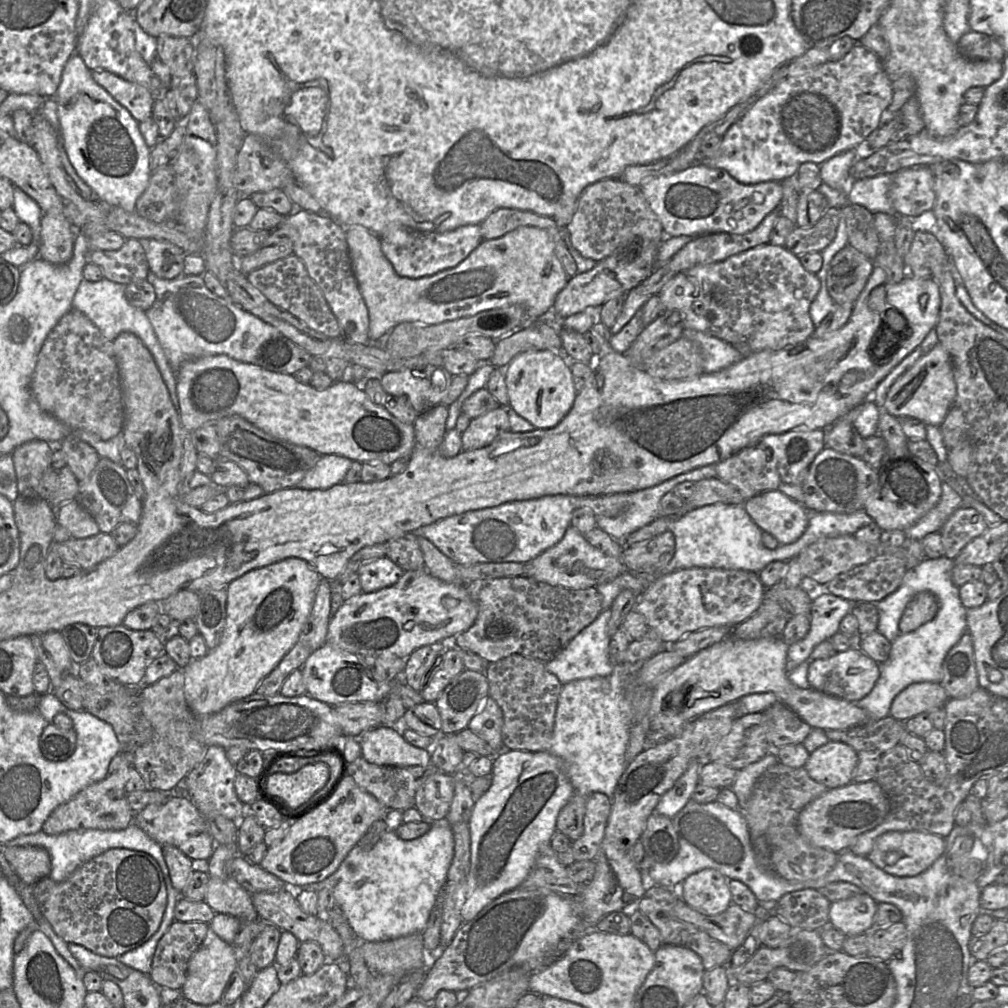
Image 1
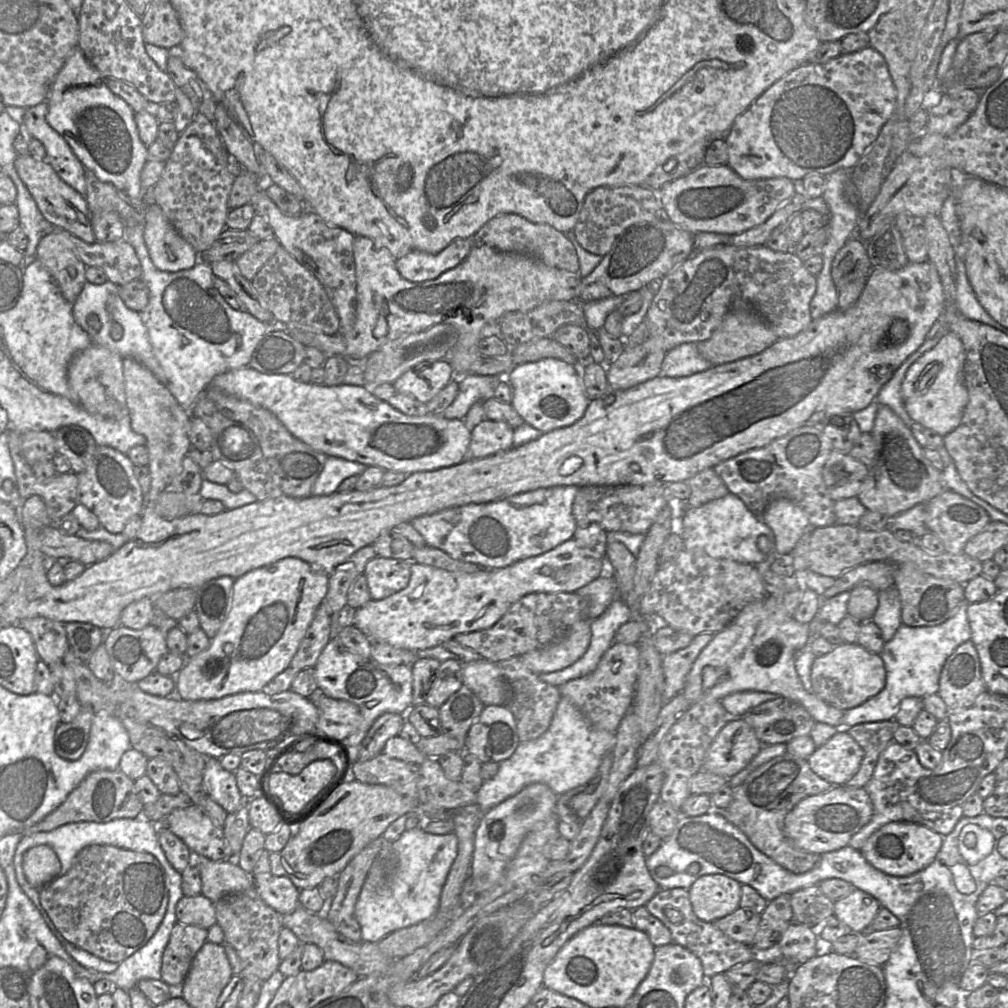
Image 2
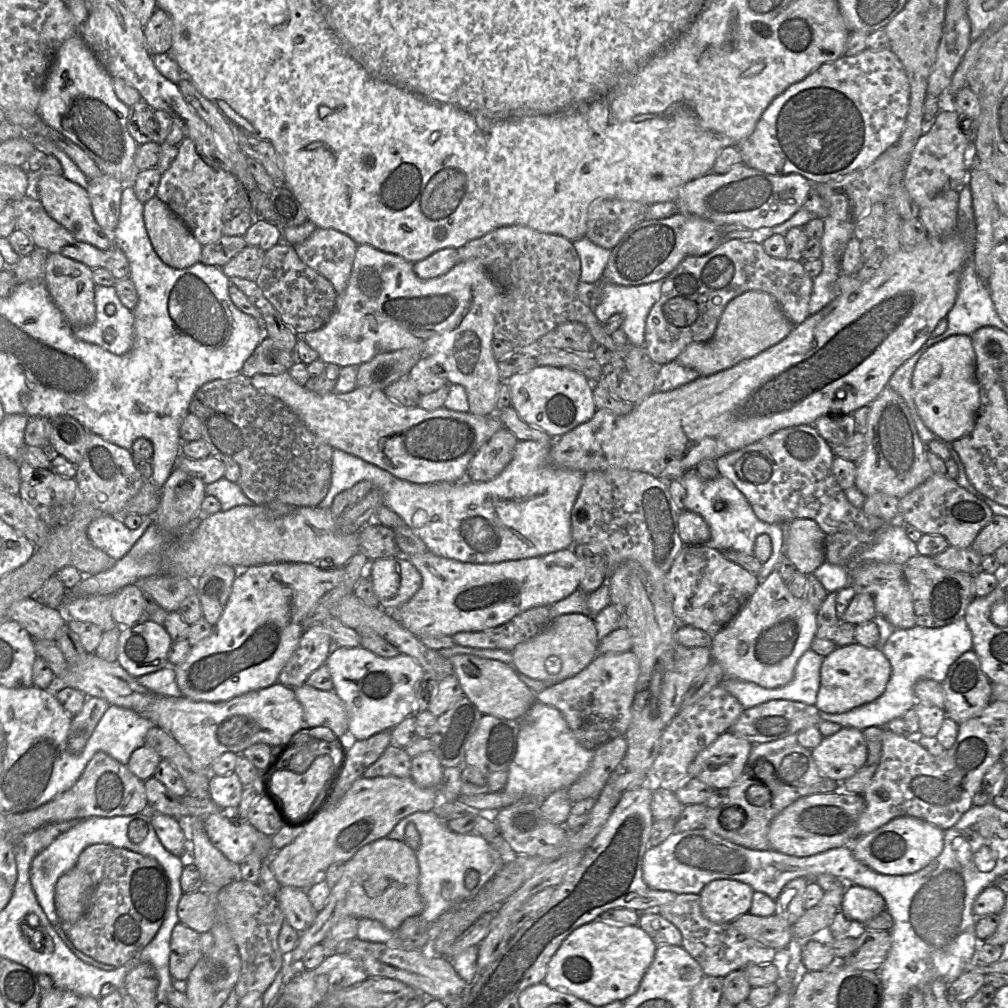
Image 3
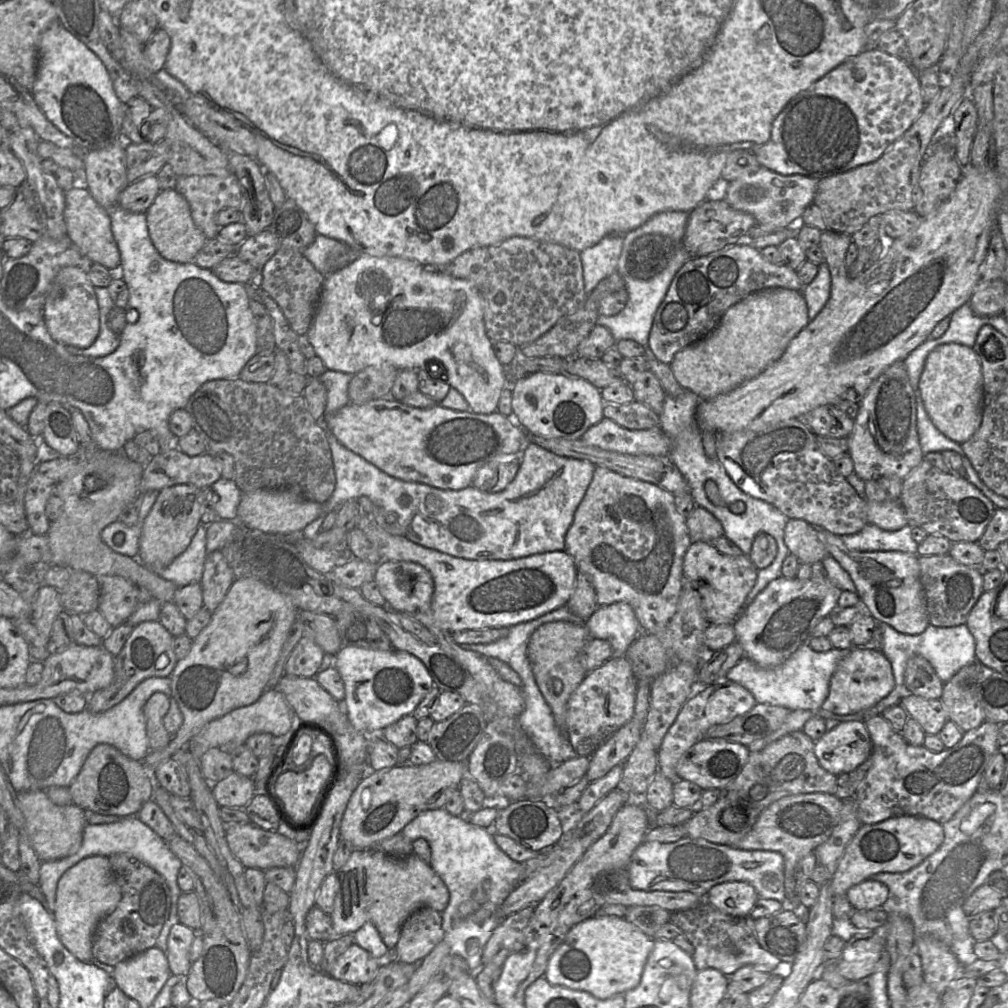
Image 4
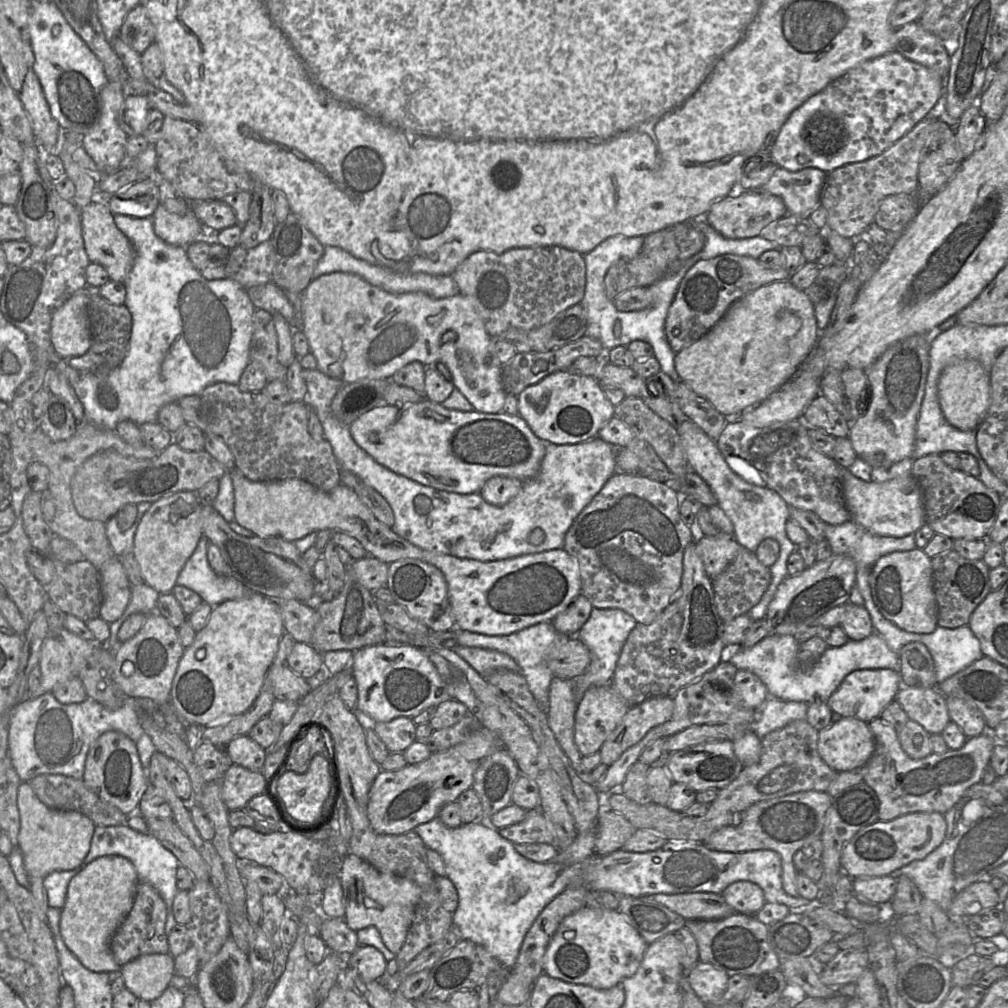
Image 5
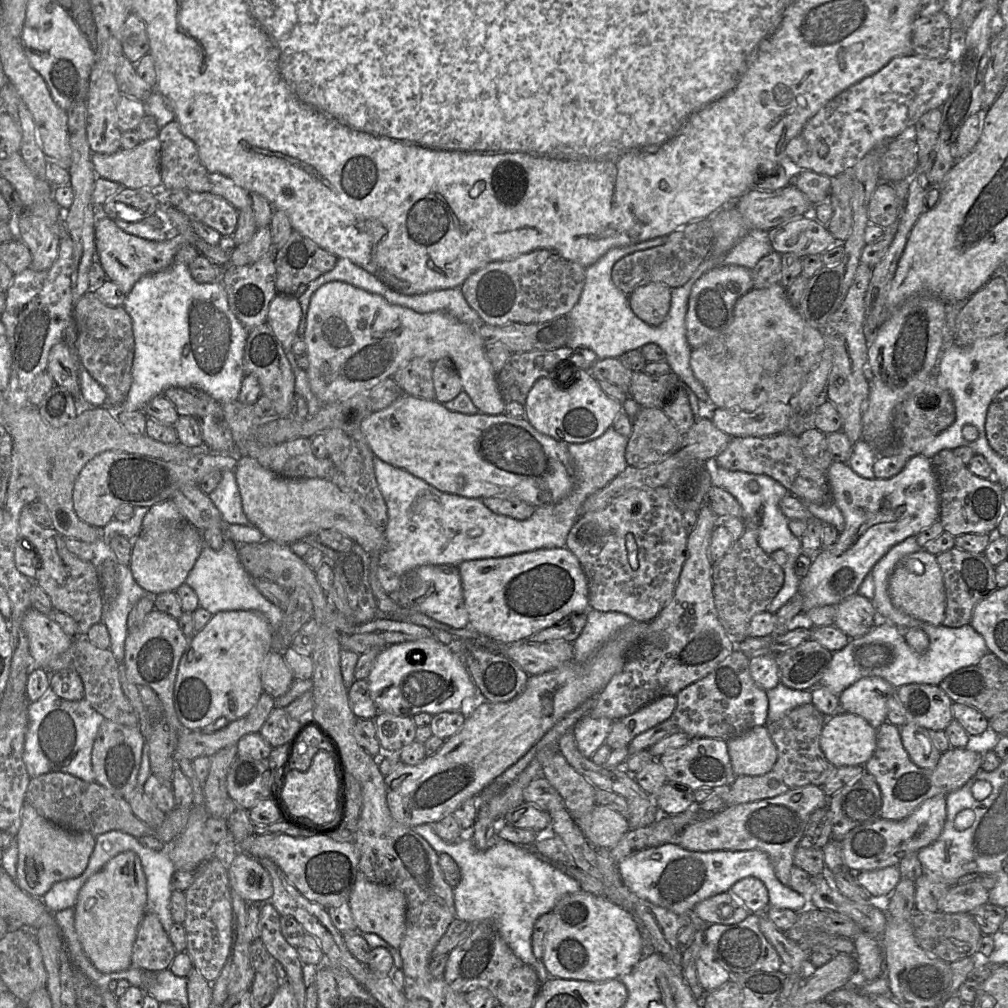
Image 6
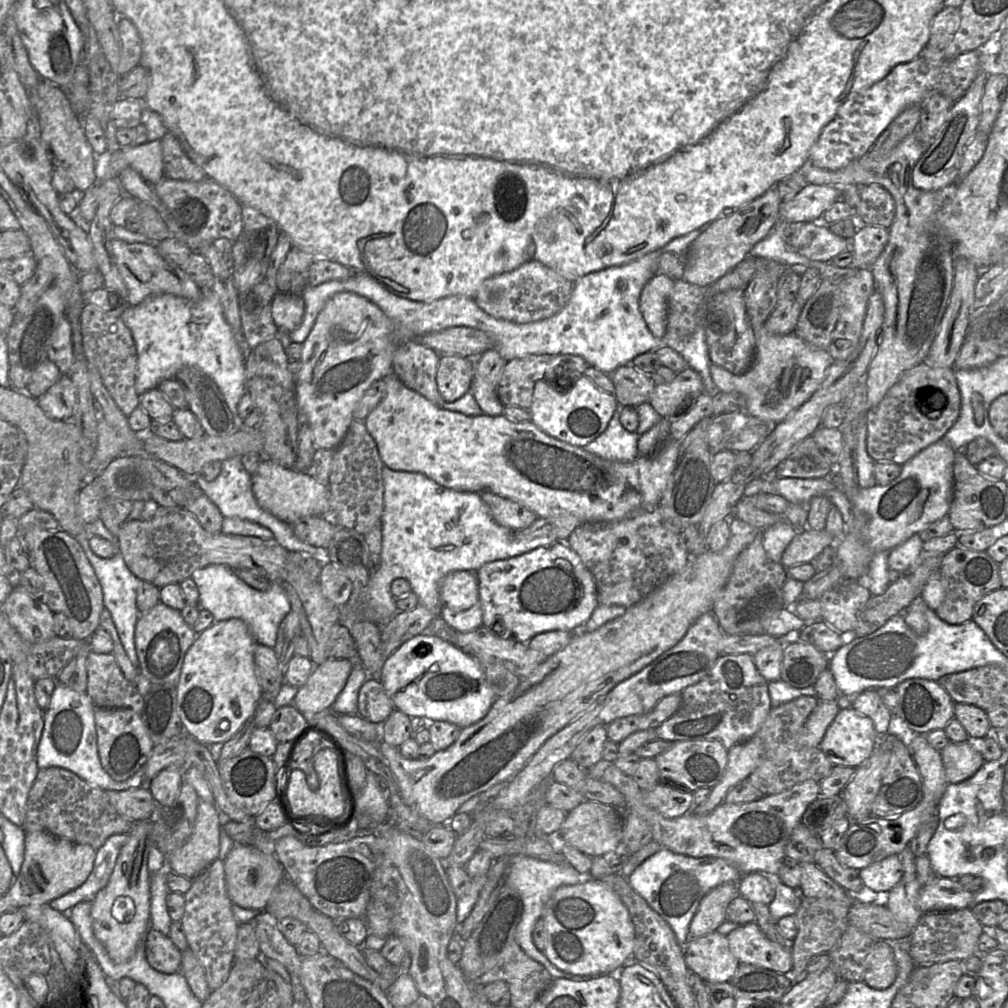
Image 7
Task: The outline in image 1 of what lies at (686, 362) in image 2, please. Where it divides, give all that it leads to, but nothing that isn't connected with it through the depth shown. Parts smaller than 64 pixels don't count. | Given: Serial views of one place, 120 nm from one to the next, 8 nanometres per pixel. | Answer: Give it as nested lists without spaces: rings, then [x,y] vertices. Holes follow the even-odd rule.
[[[684,329],[681,337],[693,340],[700,345],[706,373],[721,370],[744,358],[733,344],[701,331]]]

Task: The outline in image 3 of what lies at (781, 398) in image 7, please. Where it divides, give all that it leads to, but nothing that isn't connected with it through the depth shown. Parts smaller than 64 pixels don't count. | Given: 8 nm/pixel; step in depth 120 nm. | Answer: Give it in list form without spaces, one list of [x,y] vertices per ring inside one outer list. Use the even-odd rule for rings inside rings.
[[[750,290],[733,298],[725,307],[716,331],[710,340],[695,342],[688,345],[676,359],[685,367],[697,371],[700,376],[711,375],[730,368],[738,362],[754,357],[769,347],[784,339],[794,328],[794,324],[787,318],[776,299],[763,291]]]

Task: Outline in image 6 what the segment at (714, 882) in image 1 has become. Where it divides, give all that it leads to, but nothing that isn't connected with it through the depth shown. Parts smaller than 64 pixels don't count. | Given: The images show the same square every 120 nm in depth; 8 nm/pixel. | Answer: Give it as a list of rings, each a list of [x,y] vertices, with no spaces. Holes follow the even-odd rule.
[[[746,877],[737,881],[730,889],[752,914],[761,914],[769,907],[769,894],[765,884],[755,878]]]

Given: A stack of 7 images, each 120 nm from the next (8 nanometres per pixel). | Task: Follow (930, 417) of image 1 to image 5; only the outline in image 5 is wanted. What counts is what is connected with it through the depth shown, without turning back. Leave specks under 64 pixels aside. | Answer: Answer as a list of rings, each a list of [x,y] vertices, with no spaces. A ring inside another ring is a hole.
[[[957,359],[944,368],[937,387],[939,404],[945,419],[962,431],[977,429],[990,405],[989,372],[976,360]]]

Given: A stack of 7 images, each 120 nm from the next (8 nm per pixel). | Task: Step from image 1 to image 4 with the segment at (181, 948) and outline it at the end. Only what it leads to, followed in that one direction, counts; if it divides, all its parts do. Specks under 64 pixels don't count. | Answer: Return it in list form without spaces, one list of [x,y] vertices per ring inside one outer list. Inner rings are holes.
[[[176,923],[170,930],[167,942],[167,958],[172,975],[187,977],[192,966],[190,948],[196,931],[182,923]]]

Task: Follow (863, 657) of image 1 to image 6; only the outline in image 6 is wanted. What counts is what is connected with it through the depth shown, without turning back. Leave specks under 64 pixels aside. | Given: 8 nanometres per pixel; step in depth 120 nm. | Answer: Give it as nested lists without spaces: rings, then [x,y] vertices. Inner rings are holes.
[[[864,677],[839,694],[839,703],[845,712],[861,716],[877,730],[887,721],[887,701],[895,691],[896,688],[881,677]]]

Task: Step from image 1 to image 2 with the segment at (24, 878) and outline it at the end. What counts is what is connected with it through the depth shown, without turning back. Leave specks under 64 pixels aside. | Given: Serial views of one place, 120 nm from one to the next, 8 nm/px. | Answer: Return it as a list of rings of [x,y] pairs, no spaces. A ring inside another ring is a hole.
[[[39,845],[24,853],[22,868],[29,884],[40,889],[59,876],[61,864],[52,848]]]

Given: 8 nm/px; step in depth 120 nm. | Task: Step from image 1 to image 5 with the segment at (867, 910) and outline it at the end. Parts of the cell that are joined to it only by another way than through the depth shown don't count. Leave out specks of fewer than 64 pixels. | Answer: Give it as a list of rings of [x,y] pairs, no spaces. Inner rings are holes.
[[[892,875],[852,879],[853,893],[878,905],[889,905],[897,886]]]

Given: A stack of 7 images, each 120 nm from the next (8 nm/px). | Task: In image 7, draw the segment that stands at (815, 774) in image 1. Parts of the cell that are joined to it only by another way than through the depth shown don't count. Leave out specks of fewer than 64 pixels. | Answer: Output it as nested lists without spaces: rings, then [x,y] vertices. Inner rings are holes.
[[[849,707],[837,713],[819,748],[834,766],[858,768],[872,755],[878,740],[873,721]]]

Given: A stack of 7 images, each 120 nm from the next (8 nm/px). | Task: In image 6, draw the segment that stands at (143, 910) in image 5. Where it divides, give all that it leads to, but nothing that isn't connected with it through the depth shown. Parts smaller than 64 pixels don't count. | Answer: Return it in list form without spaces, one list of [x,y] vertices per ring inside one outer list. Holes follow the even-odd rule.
[[[147,911],[137,929],[131,966],[144,971],[162,971],[169,969],[176,954],[158,917]]]

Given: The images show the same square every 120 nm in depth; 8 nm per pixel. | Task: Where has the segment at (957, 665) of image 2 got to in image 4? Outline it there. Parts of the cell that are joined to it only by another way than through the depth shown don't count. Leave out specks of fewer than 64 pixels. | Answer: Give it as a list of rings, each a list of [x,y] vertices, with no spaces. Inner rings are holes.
[[[975,661],[964,666],[943,686],[941,701],[948,719],[963,732],[975,729],[985,721],[977,688],[980,665]]]

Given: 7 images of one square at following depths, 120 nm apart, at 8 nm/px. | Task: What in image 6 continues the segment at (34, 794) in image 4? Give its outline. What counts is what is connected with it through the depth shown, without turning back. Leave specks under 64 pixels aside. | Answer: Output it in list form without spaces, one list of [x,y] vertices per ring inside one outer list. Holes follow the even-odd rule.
[[[28,801],[23,804],[21,826],[14,837],[18,846],[16,883],[21,890],[34,897],[43,897],[56,882],[80,876],[87,867],[96,839],[88,832],[71,832],[53,824],[41,816]]]

